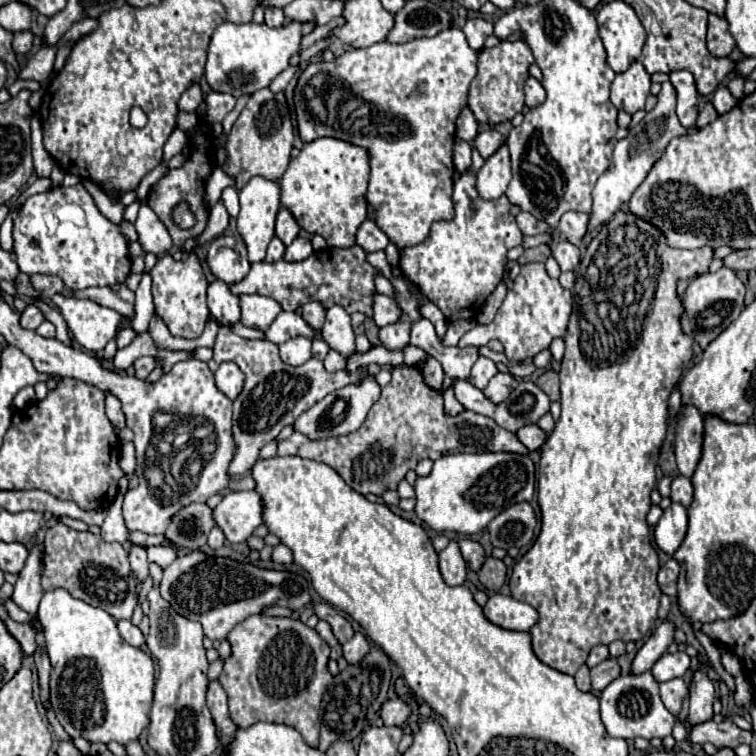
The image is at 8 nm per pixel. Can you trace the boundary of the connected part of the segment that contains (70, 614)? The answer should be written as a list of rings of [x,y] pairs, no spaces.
[[[66,590],[44,592],[38,606],[38,620],[46,638],[46,650],[50,658],[50,704],[58,722],[70,734],[70,738],[84,736],[90,742],[108,744],[112,740],[126,744],[138,740],[148,726],[148,714],[154,694],[154,662],[140,648],[130,646],[118,634],[114,618],[102,608],[88,606],[72,598]]]

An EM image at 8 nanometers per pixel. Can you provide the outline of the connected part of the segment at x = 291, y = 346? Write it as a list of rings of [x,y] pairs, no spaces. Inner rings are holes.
[[[304,336],[290,338],[280,346],[280,356],[290,366],[300,366],[312,356],[312,340]]]

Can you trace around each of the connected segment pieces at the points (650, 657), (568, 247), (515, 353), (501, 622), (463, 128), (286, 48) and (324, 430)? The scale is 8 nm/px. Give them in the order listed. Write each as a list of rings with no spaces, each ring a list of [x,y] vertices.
[[[660,622],[646,644],[636,652],[632,660],[632,674],[642,674],[652,668],[652,664],[666,652],[674,640],[674,626],[670,622]]]
[[[560,240],[560,242],[556,242],[552,246],[552,256],[558,260],[562,272],[576,270],[578,264],[580,264],[580,252],[578,252],[578,248],[572,246],[570,242],[564,242],[564,240]]]
[[[530,262],[522,266],[496,318],[488,326],[478,324],[476,328],[472,328],[468,334],[462,336],[458,346],[484,346],[486,342],[496,338],[504,344],[507,359],[513,365],[517,365],[524,358],[534,358],[538,352],[550,348],[554,338],[564,338],[570,312],[572,312],[572,292],[562,288],[558,280],[552,280],[546,274],[542,262]]]
[[[492,594],[488,602],[484,604],[484,616],[506,630],[530,630],[532,622],[536,622],[538,614],[532,606],[526,602],[520,602],[512,596],[502,596],[502,594]]]
[[[468,108],[462,110],[458,122],[456,122],[456,136],[466,142],[474,142],[478,134],[478,122],[472,118],[472,112]]]
[[[290,22],[280,28],[270,28],[266,24],[220,24],[210,40],[208,58],[206,58],[206,82],[214,92],[228,92],[232,96],[254,94],[262,88],[268,88],[272,78],[288,68],[290,56],[300,48],[300,40],[304,34],[314,30],[314,26]]]
[[[368,372],[358,384],[348,384],[340,390],[330,392],[326,398],[322,398],[316,406],[312,406],[310,410],[306,410],[304,414],[300,414],[300,418],[294,422],[294,428],[302,434],[306,434],[308,438],[330,438],[330,436],[342,436],[342,434],[350,434],[352,430],[358,430],[370,410],[370,406],[380,398],[380,384],[376,382],[376,378]]]

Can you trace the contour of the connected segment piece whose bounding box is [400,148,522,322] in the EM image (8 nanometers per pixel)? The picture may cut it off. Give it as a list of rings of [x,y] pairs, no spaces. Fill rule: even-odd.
[[[472,150],[472,174],[462,174],[454,184],[456,216],[450,222],[434,222],[422,244],[400,250],[400,268],[420,290],[442,310],[446,320],[456,322],[474,318],[482,310],[486,298],[502,280],[508,262],[506,252],[522,244],[522,234],[510,216],[506,196],[498,200],[482,200],[476,192],[476,172],[484,164],[478,150]]]

